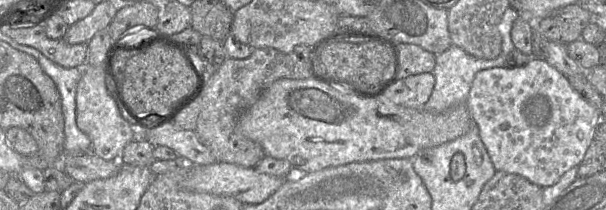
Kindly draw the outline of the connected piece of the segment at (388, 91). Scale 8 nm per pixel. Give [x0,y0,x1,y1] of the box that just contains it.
[382,72,435,109]

